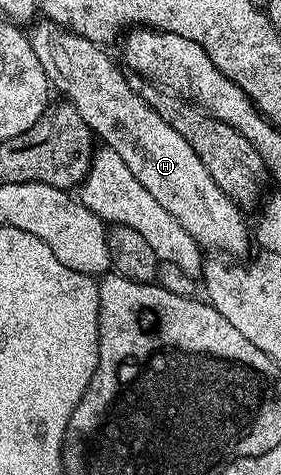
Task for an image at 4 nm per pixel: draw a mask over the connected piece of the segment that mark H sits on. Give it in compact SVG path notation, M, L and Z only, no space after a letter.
M44 18L38 19L27 35L50 85L56 91L58 88L65 95L62 97L79 110L79 118L87 122L94 137L127 162L127 170L139 178L139 186L143 186L202 249L216 250L233 258L244 257L249 240L251 244L251 228L241 217L242 209L215 186L215 178L207 174L207 166L203 166L199 154L191 150L187 141L127 86L122 65L118 61L117 65L102 45Z

